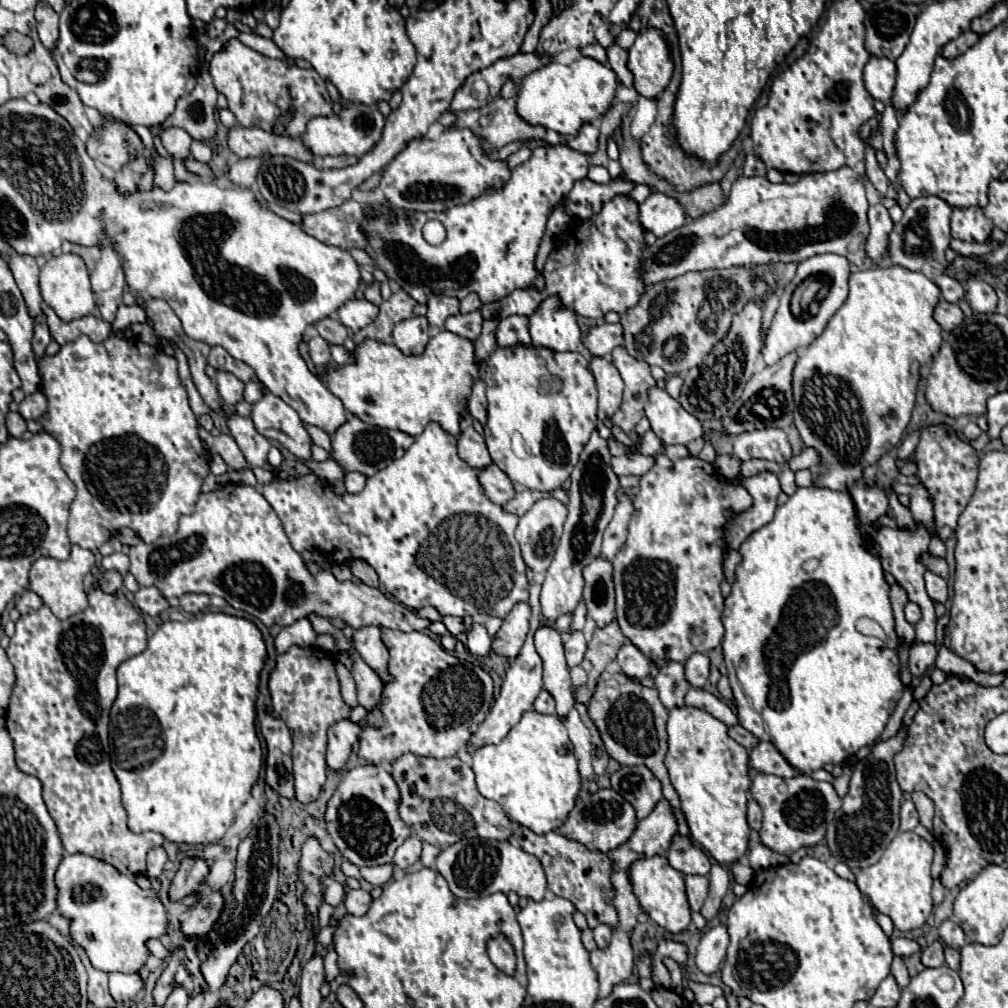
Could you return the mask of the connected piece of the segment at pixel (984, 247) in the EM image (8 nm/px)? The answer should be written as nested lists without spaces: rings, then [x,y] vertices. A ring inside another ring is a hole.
[[[957,239],[951,241],[951,249],[961,255],[987,255],[995,247],[999,247],[995,241],[987,241],[987,243],[965,243],[965,241],[957,241]]]

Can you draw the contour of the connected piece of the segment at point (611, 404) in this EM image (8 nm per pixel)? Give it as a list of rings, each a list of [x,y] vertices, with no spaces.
[[[591,357],[589,359],[589,371],[595,377],[597,391],[599,391],[599,419],[609,419],[617,407],[621,405],[623,395],[623,383],[621,375],[617,375],[617,367],[613,367],[611,361],[605,357]]]

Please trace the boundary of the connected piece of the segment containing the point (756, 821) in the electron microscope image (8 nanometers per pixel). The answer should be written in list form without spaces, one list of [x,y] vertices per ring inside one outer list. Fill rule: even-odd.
[[[749,801],[749,813],[747,813],[747,821],[749,821],[749,827],[759,831],[761,829],[761,807],[757,805],[757,801]]]

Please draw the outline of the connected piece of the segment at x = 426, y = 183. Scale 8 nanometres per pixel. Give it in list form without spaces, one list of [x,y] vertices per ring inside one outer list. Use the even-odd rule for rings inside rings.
[[[449,127],[439,139],[413,139],[387,167],[381,179],[385,199],[403,211],[445,211],[469,203],[489,189],[501,189],[511,177],[507,159],[493,159],[481,137]]]

